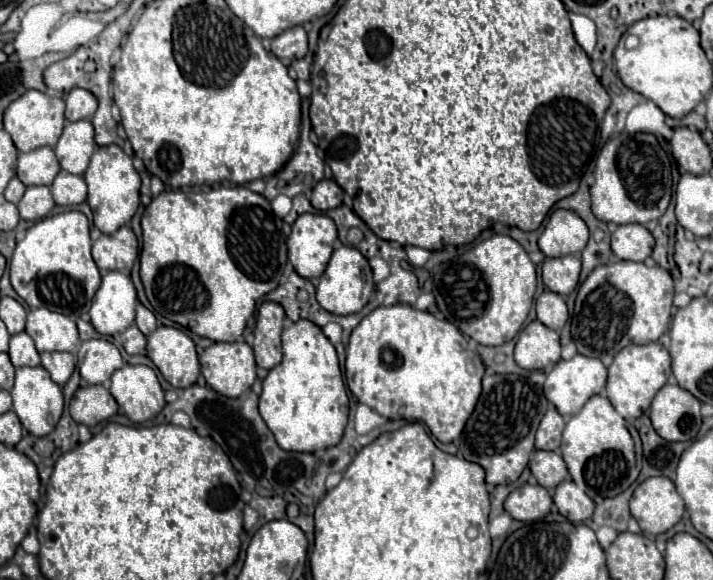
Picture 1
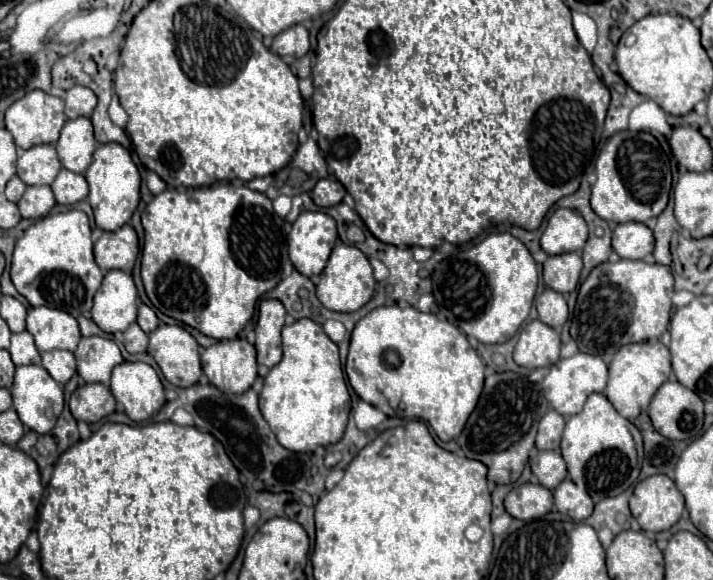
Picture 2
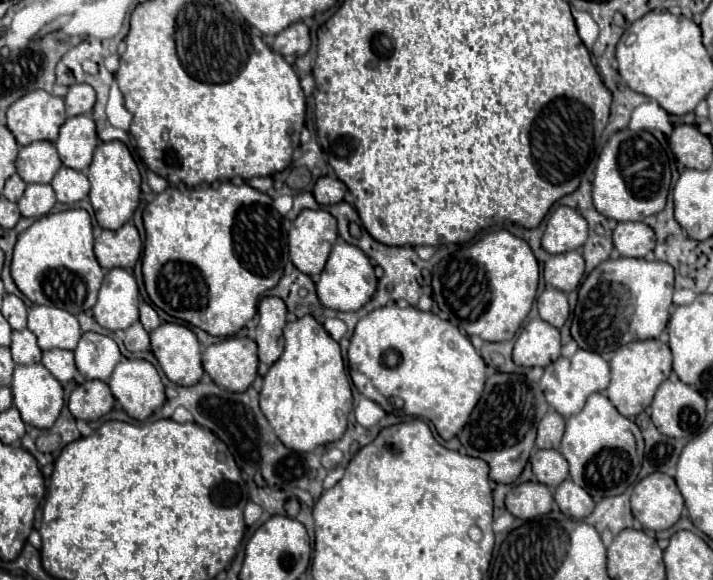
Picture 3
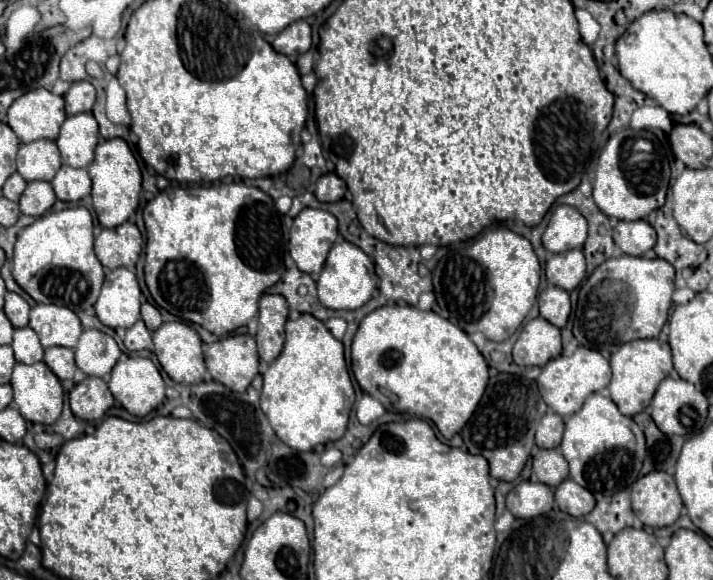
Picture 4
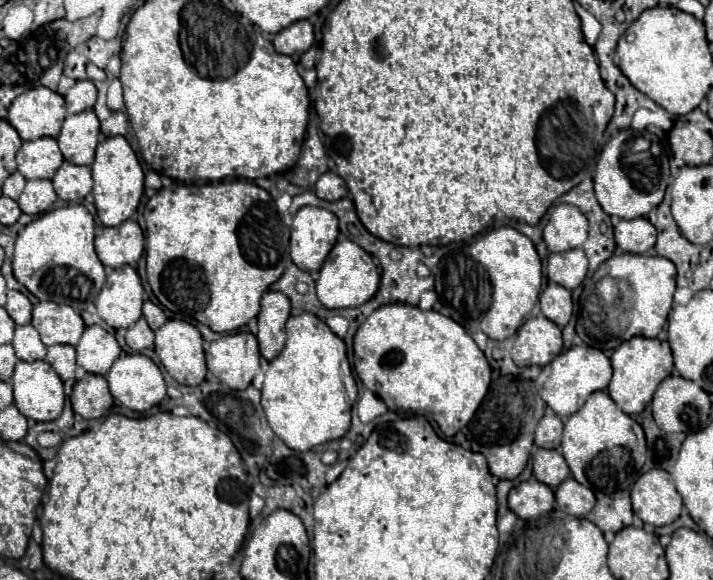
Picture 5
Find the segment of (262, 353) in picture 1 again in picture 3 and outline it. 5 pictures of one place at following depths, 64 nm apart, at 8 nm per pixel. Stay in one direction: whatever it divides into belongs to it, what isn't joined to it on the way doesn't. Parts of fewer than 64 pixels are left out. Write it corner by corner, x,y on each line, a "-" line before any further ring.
266,296
258,304
258,334
256,334
256,344
258,344
258,358
264,364
274,364
282,350
284,350
284,336
282,328
286,324
286,304
276,298
276,296

